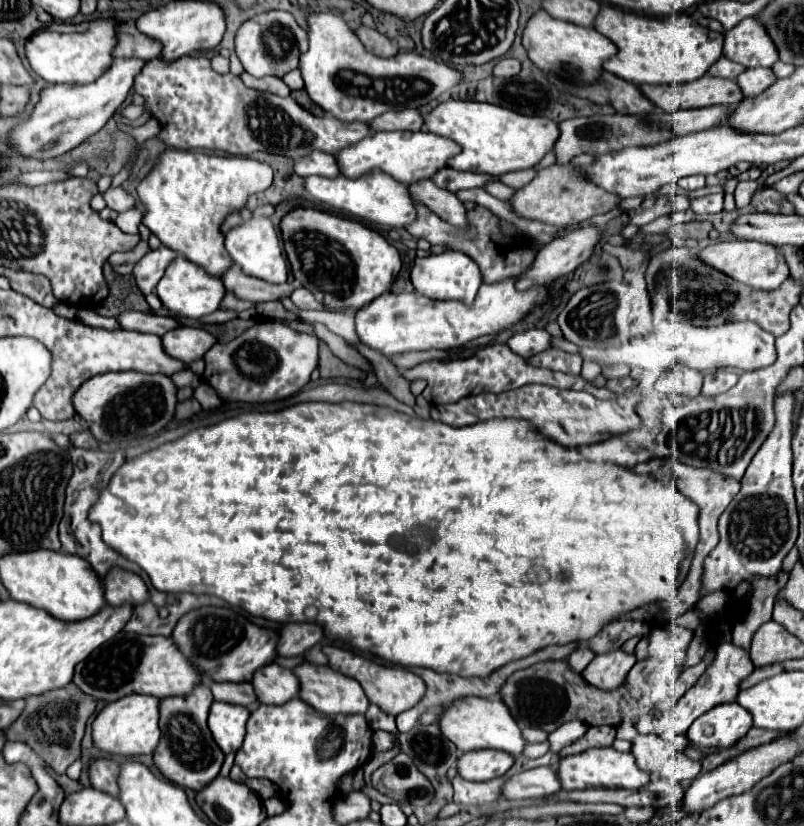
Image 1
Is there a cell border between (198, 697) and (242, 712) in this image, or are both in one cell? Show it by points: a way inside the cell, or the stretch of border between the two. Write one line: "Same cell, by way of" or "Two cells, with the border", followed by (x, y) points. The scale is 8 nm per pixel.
Two cells, with the border (214, 701), (210, 707), (207, 724), (212, 732), (214, 741), (216, 741), (225, 754)

